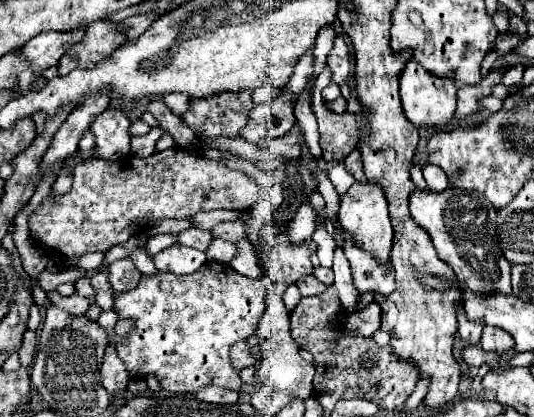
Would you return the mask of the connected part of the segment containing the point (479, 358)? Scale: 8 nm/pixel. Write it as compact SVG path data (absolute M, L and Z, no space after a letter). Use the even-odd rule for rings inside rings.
M467 345L463 351L461 351L461 359L467 363L467 365L475 365L475 367L481 367L483 363L489 363L489 367L497 367L501 357L497 357L495 353L485 353L481 347L477 345Z

